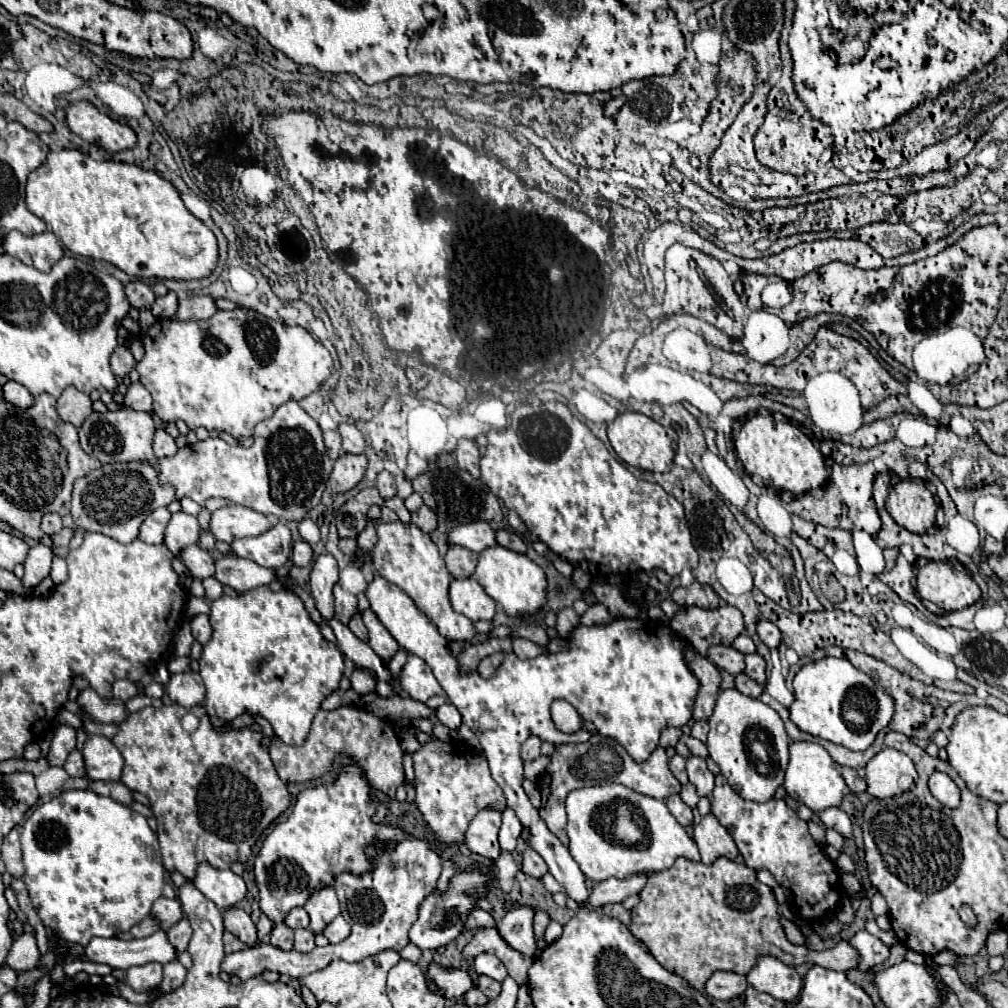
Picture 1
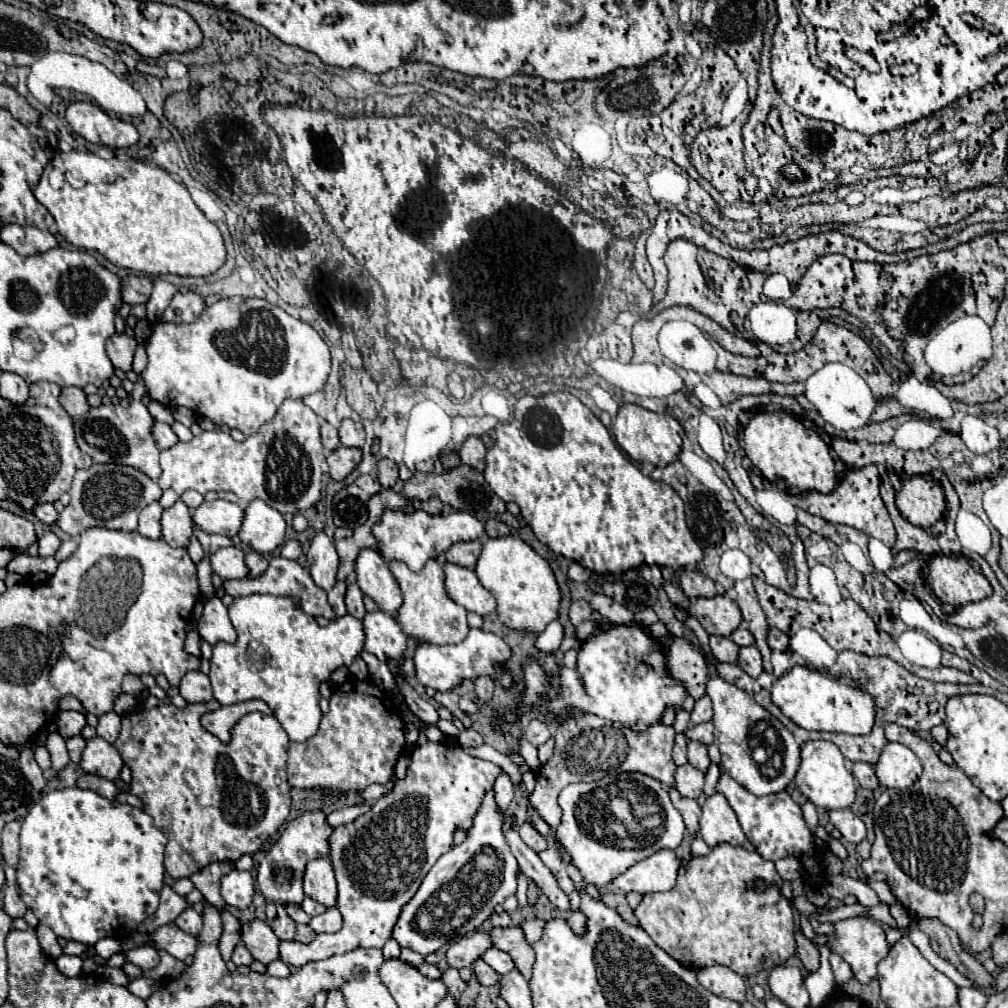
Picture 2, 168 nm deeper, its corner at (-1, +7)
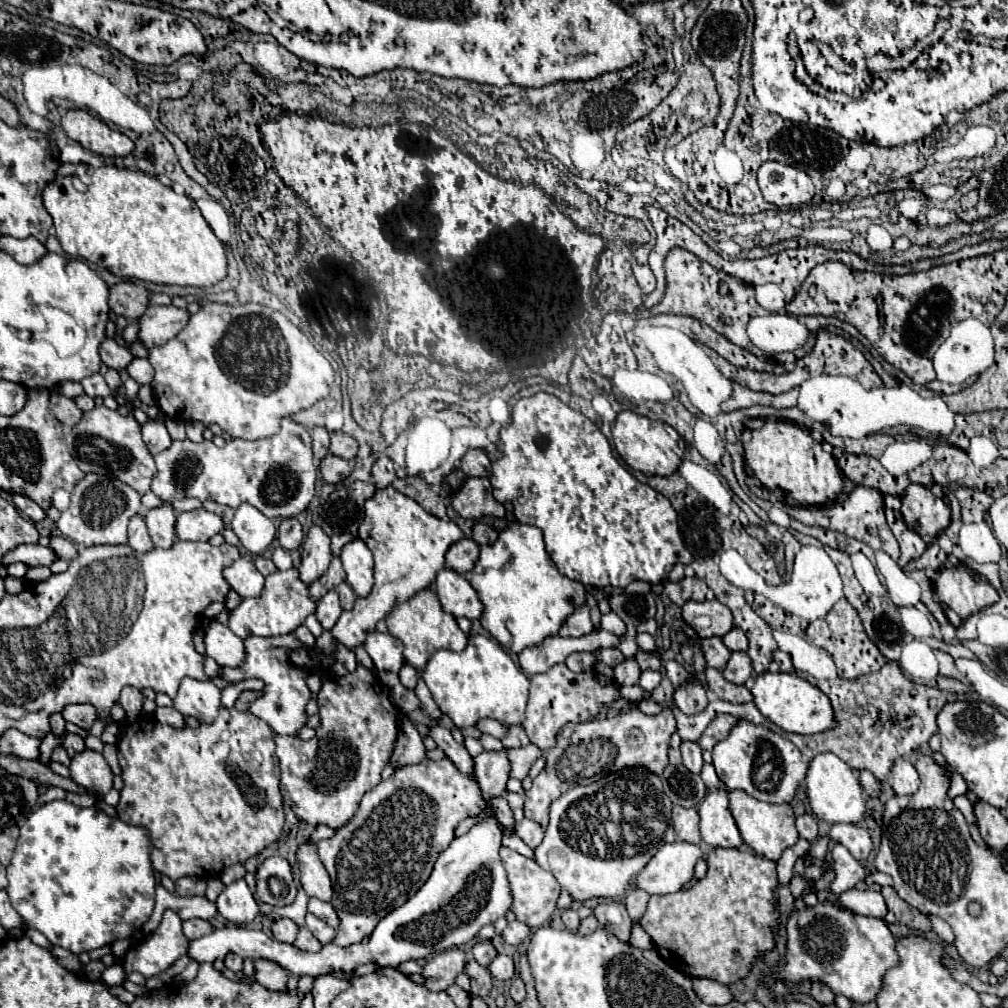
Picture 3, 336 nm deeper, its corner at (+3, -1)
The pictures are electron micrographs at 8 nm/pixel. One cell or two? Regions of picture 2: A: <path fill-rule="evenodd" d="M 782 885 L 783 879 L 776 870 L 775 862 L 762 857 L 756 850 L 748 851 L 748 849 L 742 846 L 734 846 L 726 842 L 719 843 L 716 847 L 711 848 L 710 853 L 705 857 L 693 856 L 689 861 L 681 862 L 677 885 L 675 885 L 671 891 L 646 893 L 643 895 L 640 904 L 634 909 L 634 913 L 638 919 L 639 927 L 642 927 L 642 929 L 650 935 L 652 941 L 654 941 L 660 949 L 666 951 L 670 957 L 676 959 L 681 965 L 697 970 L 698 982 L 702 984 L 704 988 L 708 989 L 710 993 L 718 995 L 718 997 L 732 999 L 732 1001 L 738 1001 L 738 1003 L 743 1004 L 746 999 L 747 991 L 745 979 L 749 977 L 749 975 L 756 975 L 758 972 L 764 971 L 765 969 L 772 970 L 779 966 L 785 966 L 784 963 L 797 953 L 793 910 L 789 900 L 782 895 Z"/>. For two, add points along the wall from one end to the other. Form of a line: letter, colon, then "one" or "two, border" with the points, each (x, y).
A: two, border (697, 970), (702, 966), (723, 964), (745, 978)

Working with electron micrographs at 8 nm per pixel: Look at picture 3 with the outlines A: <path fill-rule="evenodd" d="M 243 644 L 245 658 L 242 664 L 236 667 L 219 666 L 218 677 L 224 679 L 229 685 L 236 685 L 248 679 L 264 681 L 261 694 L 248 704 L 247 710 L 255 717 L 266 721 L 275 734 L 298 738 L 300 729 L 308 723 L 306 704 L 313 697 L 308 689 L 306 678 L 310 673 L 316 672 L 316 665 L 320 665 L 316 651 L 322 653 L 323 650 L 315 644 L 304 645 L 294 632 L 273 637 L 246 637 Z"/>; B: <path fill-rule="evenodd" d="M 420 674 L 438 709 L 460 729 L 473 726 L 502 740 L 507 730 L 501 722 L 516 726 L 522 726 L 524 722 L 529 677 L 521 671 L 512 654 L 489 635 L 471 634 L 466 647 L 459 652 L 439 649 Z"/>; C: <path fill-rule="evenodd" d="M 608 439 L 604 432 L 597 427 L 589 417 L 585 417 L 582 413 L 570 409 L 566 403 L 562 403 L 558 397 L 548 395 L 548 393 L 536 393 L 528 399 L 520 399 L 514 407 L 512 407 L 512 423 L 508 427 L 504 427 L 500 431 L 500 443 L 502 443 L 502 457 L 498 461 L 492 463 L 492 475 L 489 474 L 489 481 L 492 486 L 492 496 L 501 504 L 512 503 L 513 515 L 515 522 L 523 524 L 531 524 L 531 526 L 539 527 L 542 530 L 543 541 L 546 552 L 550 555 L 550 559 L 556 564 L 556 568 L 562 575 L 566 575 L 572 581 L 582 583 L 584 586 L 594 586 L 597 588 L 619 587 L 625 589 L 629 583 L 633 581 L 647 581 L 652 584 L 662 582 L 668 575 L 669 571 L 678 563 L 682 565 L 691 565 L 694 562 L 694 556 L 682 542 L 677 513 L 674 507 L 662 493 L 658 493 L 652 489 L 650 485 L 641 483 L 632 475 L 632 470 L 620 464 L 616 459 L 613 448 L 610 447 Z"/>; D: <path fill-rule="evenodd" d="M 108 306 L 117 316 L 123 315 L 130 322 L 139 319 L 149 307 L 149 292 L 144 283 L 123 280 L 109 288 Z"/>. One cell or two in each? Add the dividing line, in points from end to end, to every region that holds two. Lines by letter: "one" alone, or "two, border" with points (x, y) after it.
A: one
B: two, border (500, 722), (495, 718), (481, 717), (473, 726)
C: one
D: one

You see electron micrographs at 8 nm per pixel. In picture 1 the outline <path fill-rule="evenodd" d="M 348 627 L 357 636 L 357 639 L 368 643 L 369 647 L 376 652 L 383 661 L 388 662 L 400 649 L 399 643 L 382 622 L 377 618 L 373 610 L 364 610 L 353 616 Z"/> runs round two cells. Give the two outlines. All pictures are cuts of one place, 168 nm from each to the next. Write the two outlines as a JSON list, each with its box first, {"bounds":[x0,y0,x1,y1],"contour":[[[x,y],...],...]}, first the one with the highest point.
[{"bounds":[360,610,400,663],"contour":[[[364,610],[360,612],[360,615],[368,631],[369,647],[372,648],[385,663],[388,662],[400,649],[399,643],[391,636],[387,628],[383,626],[373,610]]]},{"bounds":[348,613,368,643],"contour":[[[357,613],[355,616],[353,616],[352,620],[349,621],[348,627],[350,628],[351,632],[353,632],[355,636],[357,636],[357,639],[361,640],[362,642],[368,643],[368,631],[365,627],[364,622],[362,621],[360,613]]]}]

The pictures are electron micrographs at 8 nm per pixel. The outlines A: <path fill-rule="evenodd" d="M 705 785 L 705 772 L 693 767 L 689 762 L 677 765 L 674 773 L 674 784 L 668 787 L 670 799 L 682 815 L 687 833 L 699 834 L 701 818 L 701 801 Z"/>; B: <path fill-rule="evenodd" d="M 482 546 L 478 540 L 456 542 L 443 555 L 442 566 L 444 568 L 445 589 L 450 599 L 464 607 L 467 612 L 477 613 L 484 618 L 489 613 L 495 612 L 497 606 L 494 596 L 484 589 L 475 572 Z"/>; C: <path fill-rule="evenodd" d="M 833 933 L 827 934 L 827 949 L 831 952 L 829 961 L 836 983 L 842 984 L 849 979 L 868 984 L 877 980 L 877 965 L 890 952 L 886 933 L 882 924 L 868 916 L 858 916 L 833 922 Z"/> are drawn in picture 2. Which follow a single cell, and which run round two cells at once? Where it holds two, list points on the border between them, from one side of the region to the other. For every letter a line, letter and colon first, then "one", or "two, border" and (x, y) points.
A: two, border (672, 787), (683, 796), (699, 800)
B: two, border (444, 562), (454, 562), (474, 568)
C: two, border (831, 953), (837, 954), (851, 968), (853, 978)

